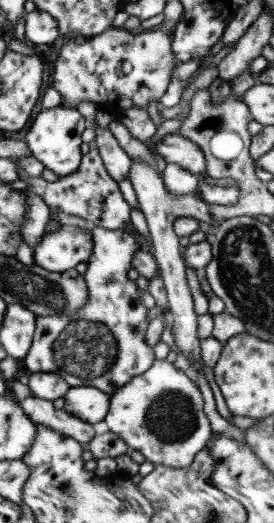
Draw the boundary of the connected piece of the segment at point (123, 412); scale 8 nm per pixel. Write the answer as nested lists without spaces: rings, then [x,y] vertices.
[[[158,359],[153,361],[145,373],[134,376],[109,397],[108,413],[103,421],[110,433],[120,437],[130,450],[140,453],[146,462],[172,469],[186,468],[193,461],[194,455],[206,445],[212,432],[203,411],[202,395],[198,387],[173,363]]]

